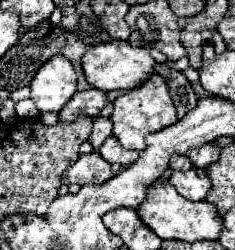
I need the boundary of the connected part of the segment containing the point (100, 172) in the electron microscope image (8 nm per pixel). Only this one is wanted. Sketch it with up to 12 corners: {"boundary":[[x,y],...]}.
{"boundary":[[98,152],[84,154],[62,178],[64,184],[104,184],[112,164]]}

